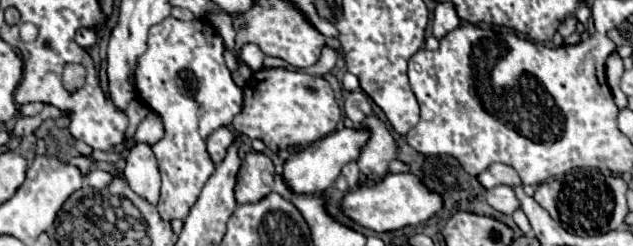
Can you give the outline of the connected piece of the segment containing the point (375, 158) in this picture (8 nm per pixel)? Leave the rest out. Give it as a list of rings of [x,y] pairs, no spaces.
[[[367,115],[359,127],[369,131],[369,139],[359,151],[357,165],[361,173],[367,175],[367,179],[381,181],[387,175],[389,161],[393,161],[397,155],[397,145],[385,123],[381,123],[375,115]]]

